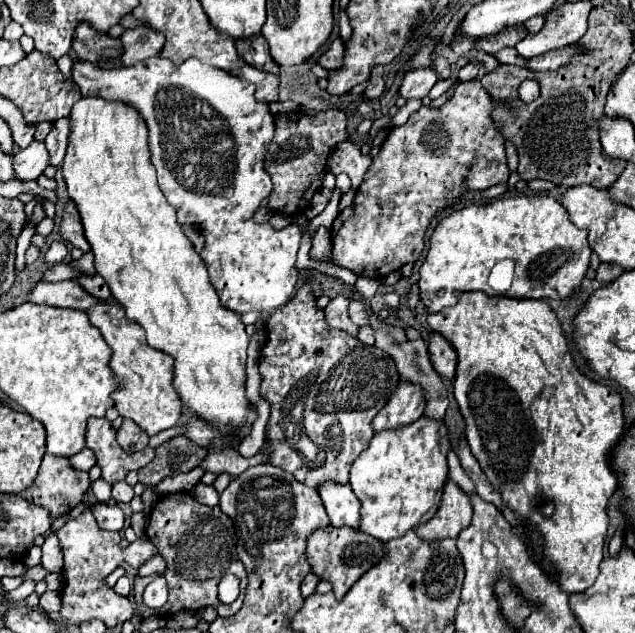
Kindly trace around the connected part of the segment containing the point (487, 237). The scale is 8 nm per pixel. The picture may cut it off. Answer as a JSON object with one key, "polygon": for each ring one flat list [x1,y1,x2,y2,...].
{"polygon":[[548,194,512,196,512,198,498,198,490,204,464,206,462,210,456,210,450,216,442,218,430,236,430,250,420,266,420,282,418,282,422,302,428,306,430,312,436,312,448,306,446,294,452,294,454,290,460,292,482,290,486,294,492,294,492,288,488,286,488,274,492,266,504,258,516,262,516,276,510,294,512,298,570,298,588,270,590,262,588,232,576,228,568,218,566,208]]}

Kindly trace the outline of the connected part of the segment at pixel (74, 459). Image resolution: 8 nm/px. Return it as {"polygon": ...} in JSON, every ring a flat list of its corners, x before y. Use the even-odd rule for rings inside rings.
{"polygon":[[82,448,78,454,70,456,68,460,70,460,72,468,76,468,76,470,86,470,86,472,96,464,96,456,94,456,94,452,92,452,90,448]]}

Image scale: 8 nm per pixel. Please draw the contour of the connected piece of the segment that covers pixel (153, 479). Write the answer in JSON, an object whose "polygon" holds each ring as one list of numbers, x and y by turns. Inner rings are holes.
{"polygon":[[176,436,166,442,168,454,156,456,148,466,138,470,140,484,156,486,166,476,176,476,180,472,188,472,200,464,200,460,208,454,206,448,188,440,186,436],[148,468,148,472,146,472]]}

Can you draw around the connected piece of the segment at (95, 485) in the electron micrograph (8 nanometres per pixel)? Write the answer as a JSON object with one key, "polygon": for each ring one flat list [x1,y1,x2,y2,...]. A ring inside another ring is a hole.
{"polygon":[[98,478,98,480,92,482,92,492,98,498,98,502,106,502,110,498,110,488,112,486,108,482,104,482,102,478]]}

